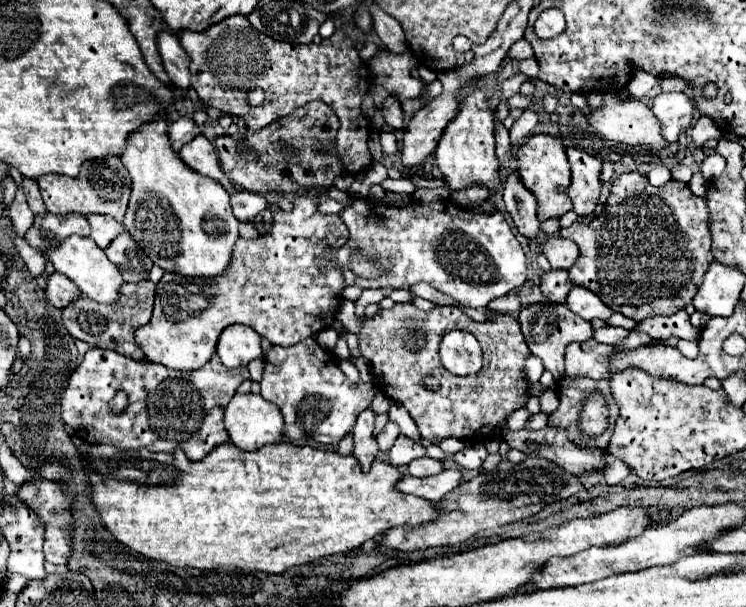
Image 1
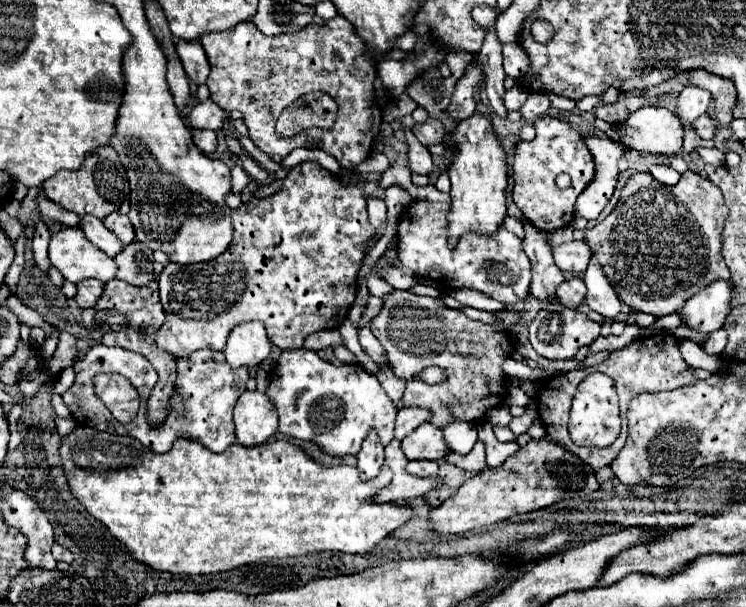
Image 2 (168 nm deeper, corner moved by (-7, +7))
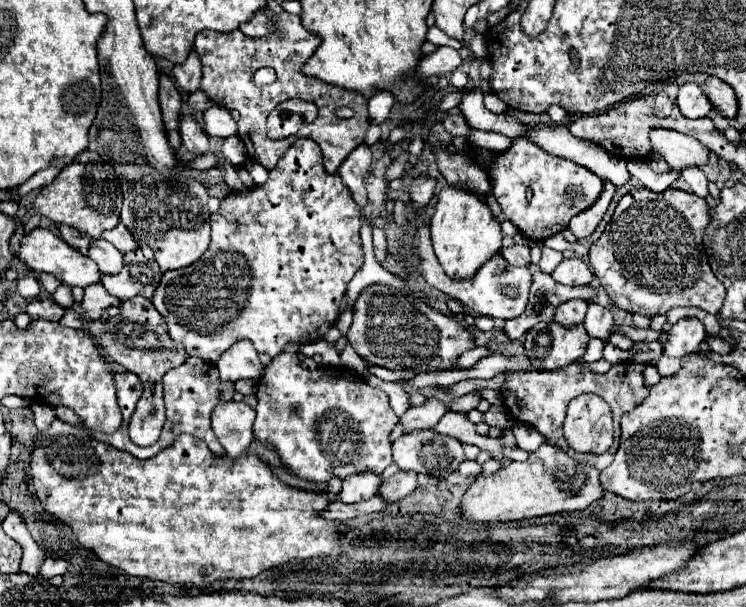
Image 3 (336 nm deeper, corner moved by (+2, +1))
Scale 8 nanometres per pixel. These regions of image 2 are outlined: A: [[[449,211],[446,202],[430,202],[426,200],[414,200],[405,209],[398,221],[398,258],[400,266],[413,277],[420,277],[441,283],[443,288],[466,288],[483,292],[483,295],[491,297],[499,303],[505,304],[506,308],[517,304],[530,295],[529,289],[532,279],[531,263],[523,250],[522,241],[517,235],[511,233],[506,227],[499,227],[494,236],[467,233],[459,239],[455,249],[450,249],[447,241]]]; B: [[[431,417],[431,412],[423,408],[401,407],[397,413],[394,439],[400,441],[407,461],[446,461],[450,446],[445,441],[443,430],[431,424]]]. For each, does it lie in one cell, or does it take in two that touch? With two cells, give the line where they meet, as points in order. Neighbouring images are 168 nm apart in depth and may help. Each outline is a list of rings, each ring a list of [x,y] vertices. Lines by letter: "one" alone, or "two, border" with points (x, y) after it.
A: one
B: two, border (429, 422), (421, 423), (400, 441)

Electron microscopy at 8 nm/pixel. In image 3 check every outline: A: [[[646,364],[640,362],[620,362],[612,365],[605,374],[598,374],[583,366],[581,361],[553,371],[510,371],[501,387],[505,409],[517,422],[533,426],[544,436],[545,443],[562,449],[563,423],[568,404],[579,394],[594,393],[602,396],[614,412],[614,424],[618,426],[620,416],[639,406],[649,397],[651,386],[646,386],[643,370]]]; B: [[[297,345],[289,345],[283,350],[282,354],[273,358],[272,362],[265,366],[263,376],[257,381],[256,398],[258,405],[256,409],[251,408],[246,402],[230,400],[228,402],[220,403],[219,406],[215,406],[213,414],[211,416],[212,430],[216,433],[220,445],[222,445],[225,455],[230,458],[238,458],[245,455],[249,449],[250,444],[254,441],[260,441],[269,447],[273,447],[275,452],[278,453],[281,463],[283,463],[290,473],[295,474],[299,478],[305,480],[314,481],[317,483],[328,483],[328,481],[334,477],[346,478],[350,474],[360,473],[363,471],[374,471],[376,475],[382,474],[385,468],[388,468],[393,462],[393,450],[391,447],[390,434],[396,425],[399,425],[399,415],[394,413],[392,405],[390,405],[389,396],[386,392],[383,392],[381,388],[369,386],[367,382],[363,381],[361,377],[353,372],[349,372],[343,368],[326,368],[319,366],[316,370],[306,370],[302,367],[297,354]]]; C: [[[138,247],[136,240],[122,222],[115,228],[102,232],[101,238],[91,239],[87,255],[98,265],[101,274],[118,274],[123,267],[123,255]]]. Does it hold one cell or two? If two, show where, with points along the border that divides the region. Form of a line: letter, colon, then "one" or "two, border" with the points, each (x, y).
A: one
B: two, border (256, 408), (253, 422), (253, 433), (256, 440)
C: two, border (101, 237), (109, 241), (122, 255)

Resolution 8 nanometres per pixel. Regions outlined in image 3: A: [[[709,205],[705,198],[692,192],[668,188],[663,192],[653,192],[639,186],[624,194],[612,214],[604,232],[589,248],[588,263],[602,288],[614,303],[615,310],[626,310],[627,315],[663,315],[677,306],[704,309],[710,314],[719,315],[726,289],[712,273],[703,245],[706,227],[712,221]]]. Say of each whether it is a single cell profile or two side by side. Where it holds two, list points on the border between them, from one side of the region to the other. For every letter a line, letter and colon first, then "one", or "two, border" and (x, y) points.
A: one

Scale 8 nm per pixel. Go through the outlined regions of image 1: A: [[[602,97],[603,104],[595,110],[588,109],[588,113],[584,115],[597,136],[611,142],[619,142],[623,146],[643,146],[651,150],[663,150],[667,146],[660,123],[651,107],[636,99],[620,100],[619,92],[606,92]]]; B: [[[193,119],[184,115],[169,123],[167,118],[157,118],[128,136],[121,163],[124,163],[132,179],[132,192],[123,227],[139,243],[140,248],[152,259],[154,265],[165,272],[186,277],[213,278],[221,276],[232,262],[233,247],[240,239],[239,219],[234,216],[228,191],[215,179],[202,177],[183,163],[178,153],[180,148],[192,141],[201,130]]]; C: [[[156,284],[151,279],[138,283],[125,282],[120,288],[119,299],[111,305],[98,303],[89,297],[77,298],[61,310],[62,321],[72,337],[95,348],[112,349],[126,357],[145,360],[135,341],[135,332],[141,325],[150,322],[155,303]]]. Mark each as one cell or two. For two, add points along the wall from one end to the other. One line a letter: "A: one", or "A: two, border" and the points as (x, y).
A: one
B: two, border (169, 123), (166, 135), (169, 146), (177, 153)
C: one

